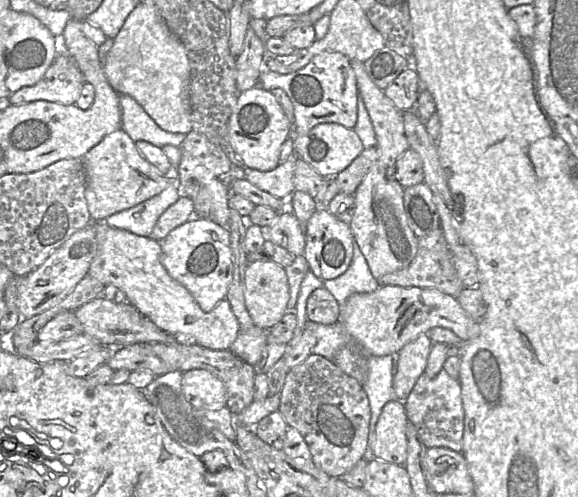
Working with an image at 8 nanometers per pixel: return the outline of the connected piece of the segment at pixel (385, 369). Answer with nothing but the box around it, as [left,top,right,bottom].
[362,355,396,456]

